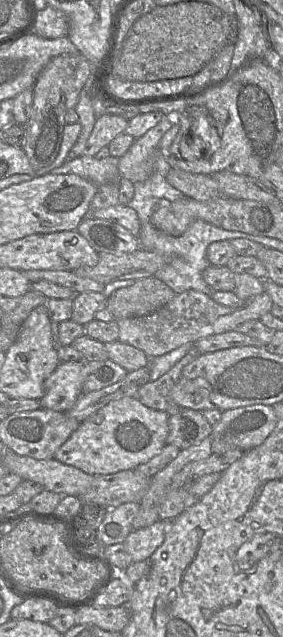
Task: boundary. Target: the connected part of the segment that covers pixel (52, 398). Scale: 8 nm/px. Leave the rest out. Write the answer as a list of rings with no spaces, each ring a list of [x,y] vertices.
[[[63,362],[44,382],[44,394],[40,407],[59,412],[68,411],[82,392],[82,362]]]

